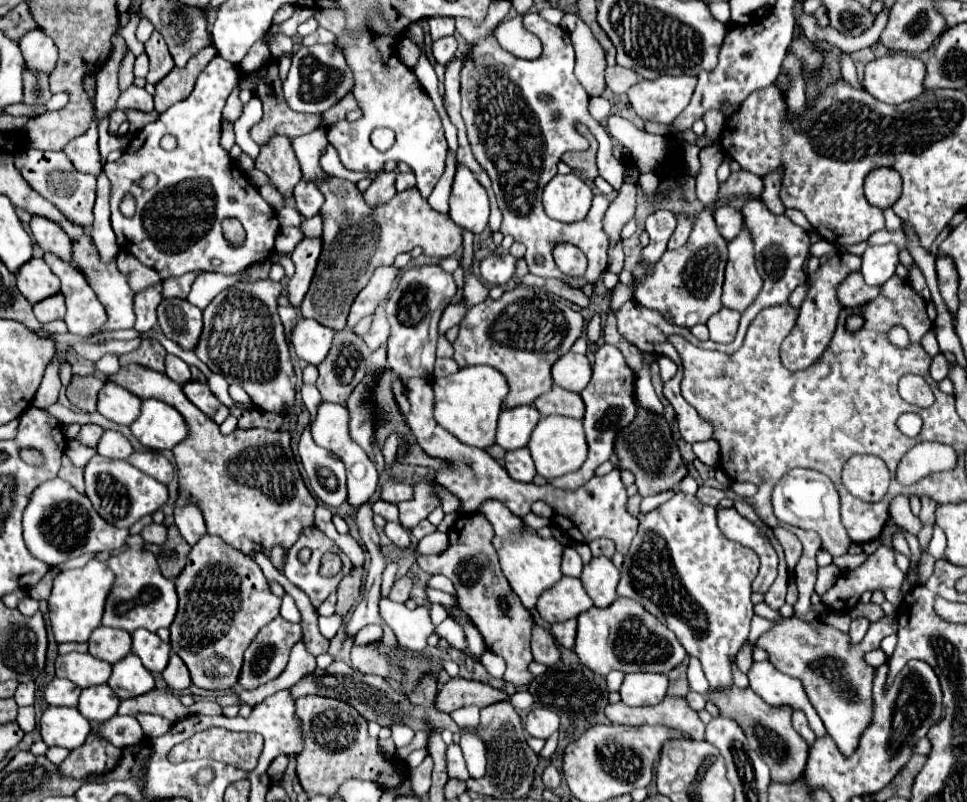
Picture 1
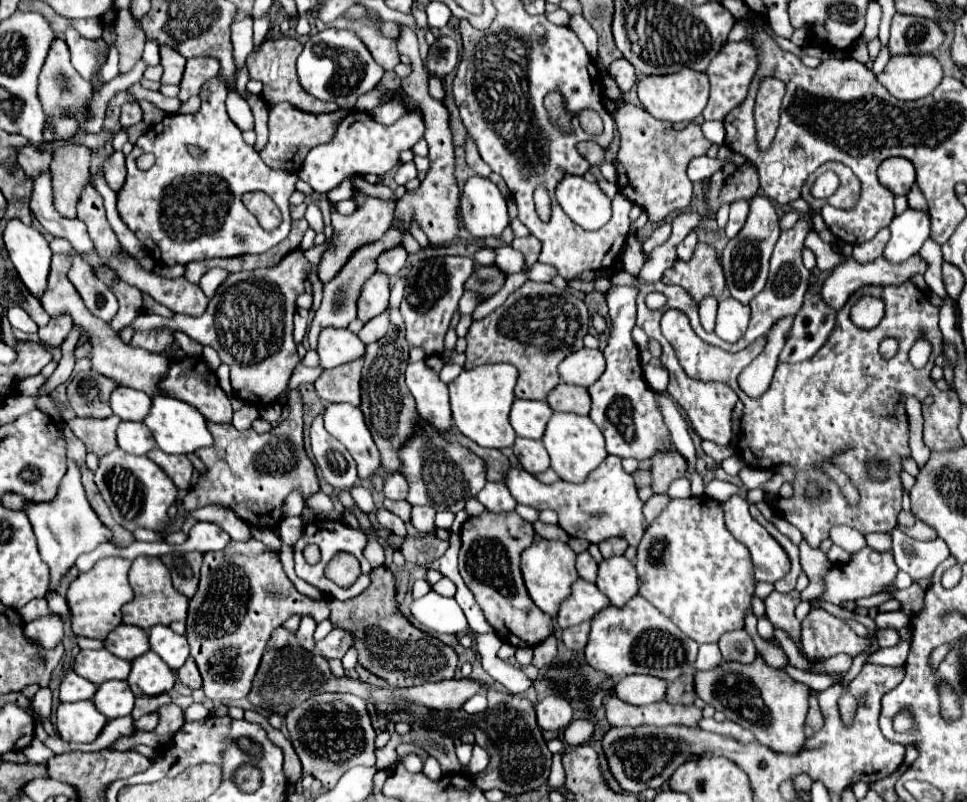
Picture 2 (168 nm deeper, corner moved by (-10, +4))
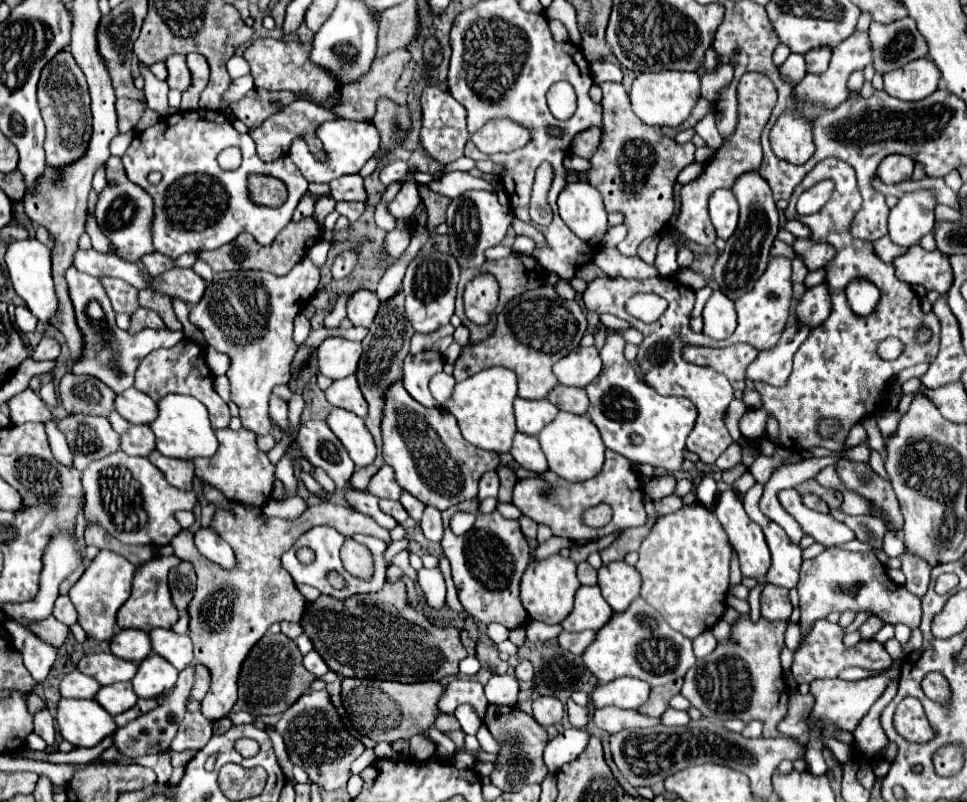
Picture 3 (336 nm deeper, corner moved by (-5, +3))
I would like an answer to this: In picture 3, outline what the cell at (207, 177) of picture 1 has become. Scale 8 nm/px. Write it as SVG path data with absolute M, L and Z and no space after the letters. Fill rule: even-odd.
M178 111L160 119L158 125L138 133L132 145L126 149L124 169L130 181L146 189L154 197L154 247L168 257L180 257L190 251L218 249L242 231L252 233L258 243L270 245L274 237L292 221L292 213L298 201L308 191L308 181L302 177L292 159L280 157L272 163L264 163L256 155L256 145L250 135L238 133L230 119L220 111ZM226 147L240 147L242 163L238 169L222 169L216 161L218 153ZM252 171L278 177L288 187L288 199L282 207L258 207L248 199L246 179ZM148 173L162 173L158 185L146 181Z

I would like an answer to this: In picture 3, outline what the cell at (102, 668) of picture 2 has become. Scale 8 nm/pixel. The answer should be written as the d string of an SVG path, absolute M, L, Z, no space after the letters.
M90 653L78 663L78 671L94 677L100 685L112 685L118 681L130 681L136 675L136 663L120 659L112 653Z

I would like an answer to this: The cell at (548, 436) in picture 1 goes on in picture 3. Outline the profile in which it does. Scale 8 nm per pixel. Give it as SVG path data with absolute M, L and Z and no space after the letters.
M560 411L556 415L556 419L552 423L548 423L540 435L540 445L542 445L542 451L548 459L548 467L568 479L568 481L586 481L594 475L598 475L598 471L602 469L604 465L604 443L602 443L602 437L600 437L600 431L598 427L590 421L588 415L572 415L572 413L564 413Z

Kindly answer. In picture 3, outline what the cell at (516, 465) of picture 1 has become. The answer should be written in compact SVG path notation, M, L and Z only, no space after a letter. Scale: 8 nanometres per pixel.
M516 433L514 437L514 445L512 445L512 457L524 467L530 469L534 473L544 473L548 469L548 461L540 449L538 437L532 435L524 435L524 433Z

